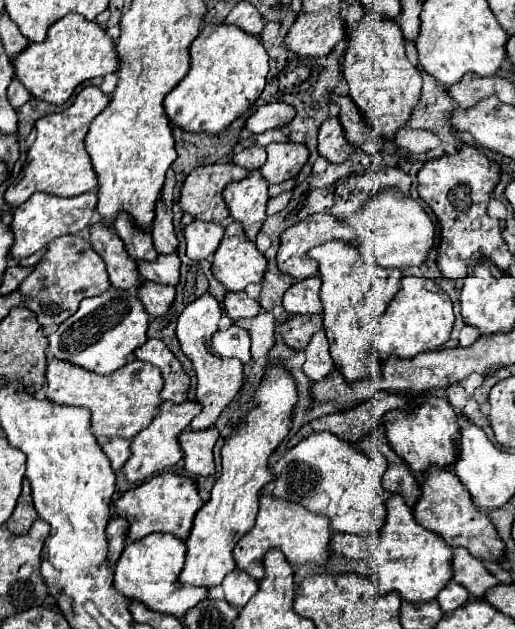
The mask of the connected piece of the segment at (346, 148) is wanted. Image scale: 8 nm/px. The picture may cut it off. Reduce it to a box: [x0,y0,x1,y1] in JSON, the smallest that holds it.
[318,118,354,164]

